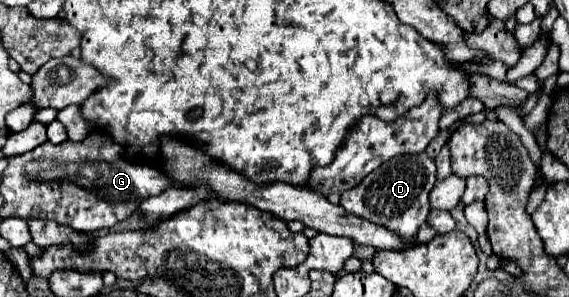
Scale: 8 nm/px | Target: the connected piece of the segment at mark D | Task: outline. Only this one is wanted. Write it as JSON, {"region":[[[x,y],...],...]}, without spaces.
{"region":[[[401,154],[387,160],[375,172],[371,172],[359,186],[341,194],[341,206],[361,218],[367,218],[379,226],[397,232],[401,238],[413,238],[419,226],[431,212],[429,192],[437,182],[435,162],[423,154]]]}

